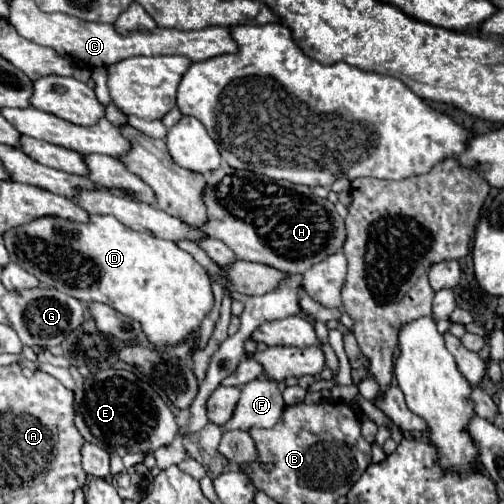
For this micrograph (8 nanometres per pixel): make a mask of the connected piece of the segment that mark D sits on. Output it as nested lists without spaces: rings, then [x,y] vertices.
[[[92,215],[90,223],[64,221],[60,217],[40,217],[4,233],[4,245],[10,253],[10,259],[28,269],[28,273],[36,275],[38,281],[80,301],[106,303],[118,313],[138,321],[146,339],[156,347],[180,345],[190,339],[200,329],[200,323],[214,305],[210,277],[204,273],[204,269],[200,269],[200,263],[196,263],[190,253],[182,251],[174,241],[134,231],[116,221],[116,217]]]

